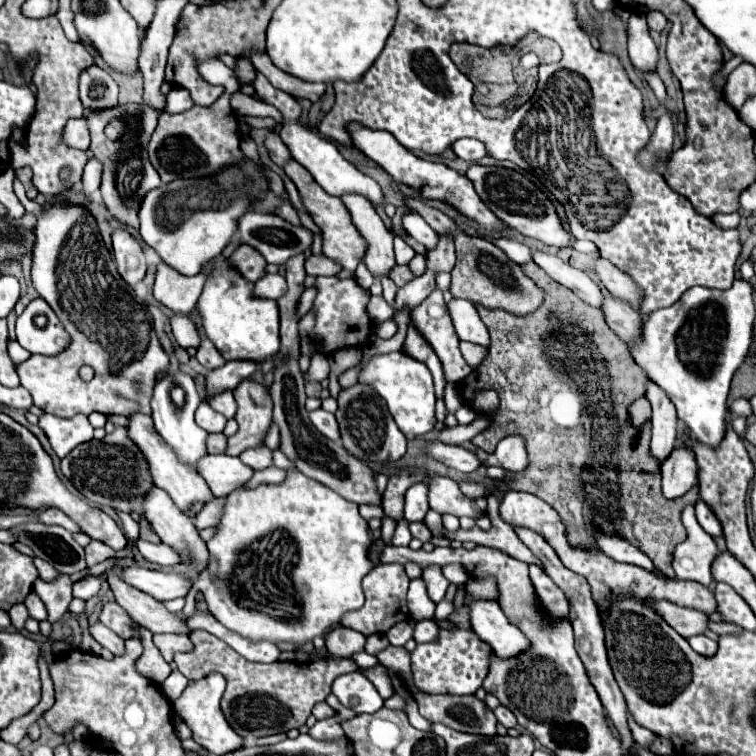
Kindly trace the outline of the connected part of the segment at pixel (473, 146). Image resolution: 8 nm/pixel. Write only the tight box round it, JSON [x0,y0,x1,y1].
[450,139,486,161]

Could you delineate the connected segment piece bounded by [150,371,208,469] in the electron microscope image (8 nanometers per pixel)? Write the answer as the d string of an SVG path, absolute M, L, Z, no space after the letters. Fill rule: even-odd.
M166 371L154 385L154 395L152 395L152 419L154 419L154 427L156 431L160 433L160 437L170 445L174 447L174 451L178 453L178 457L188 463L190 467L196 469L196 461L206 455L206 431L202 431L196 421L194 421L194 413L200 405L200 395L198 395L198 389L194 385L194 379L184 373L184 371ZM180 385L184 391L186 391L186 401L182 407L176 407L172 397L170 397L170 389Z

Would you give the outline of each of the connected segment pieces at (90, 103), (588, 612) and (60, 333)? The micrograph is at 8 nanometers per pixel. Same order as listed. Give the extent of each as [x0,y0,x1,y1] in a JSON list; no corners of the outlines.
[[80,65,118,111],[514,527,634,743],[16,299,70,357]]

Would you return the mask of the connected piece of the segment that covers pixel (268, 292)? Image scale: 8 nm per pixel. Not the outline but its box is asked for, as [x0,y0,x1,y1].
[252,275,286,299]

